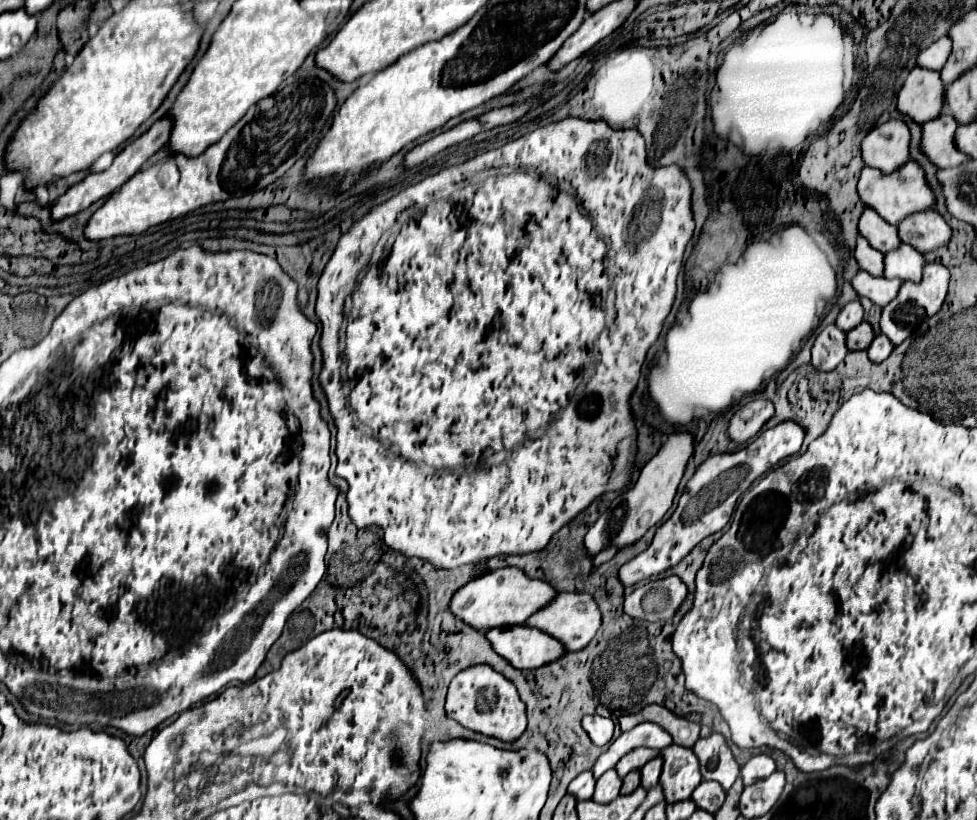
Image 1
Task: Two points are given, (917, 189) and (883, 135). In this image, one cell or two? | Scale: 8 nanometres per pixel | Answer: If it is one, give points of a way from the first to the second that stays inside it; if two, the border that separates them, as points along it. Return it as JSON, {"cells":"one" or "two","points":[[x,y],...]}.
{"cells":"two","points":[[864,166],[874,167],[882,174],[888,175],[904,166],[910,160]]}

